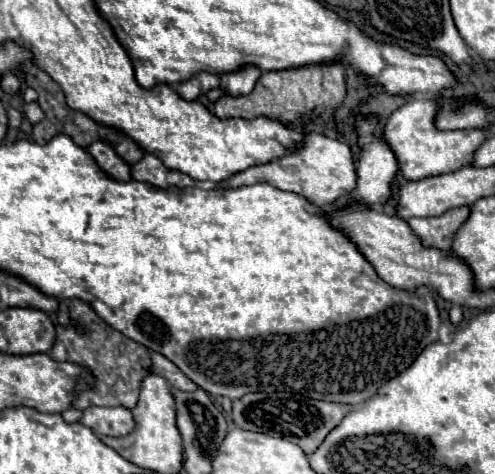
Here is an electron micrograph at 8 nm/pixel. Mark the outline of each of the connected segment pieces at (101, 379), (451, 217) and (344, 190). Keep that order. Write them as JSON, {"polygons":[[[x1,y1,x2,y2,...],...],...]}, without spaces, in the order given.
{"polygons":[[[70,299,70,323,66,327,56,325,56,343,50,351,50,355,56,361,74,361,80,365,86,365,92,369,96,377,94,391,80,393,74,401,76,409,86,409,92,405,104,405,104,407,136,407,138,393,140,393,140,381,150,373,152,359,150,349,124,337,120,331,112,329,96,311,92,311,90,303,84,303,82,299]],[[458,207,452,211,446,211,440,217,426,217,426,219,410,219,410,227,414,233,422,239,428,247,438,247,442,251,452,249,452,239,460,225,466,223,470,215,470,207]],[[308,133,304,149,290,153,282,159,276,159,272,163,256,165,242,173,236,173,230,177,228,187,242,187,242,185,254,185,254,183,270,183,272,187,278,187,282,191,300,193,316,207,332,205,334,201,350,195,356,187,356,169,354,169,352,151,344,141,330,139,320,133,312,133,312,135]]]}

